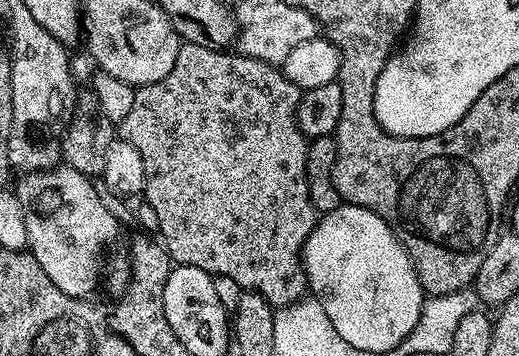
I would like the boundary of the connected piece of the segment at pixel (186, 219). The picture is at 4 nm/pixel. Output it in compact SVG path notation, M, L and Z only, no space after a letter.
M182 42L179 57L175 57L175 65L171 65L171 73L154 83L146 83L135 89L133 104L123 119L117 125L118 136L131 143L143 159L145 167L143 190L144 200L149 203L159 218L159 235L163 246L174 264L183 267L203 269L209 275L226 275L231 277L246 291L255 291L264 295L274 308L288 307L296 303L307 291L305 264L303 252L307 237L312 233L317 223L319 213L313 207L313 202L307 189L307 136L297 124L297 100L299 88L293 84L274 64L264 63L229 49L216 51L203 45Z

